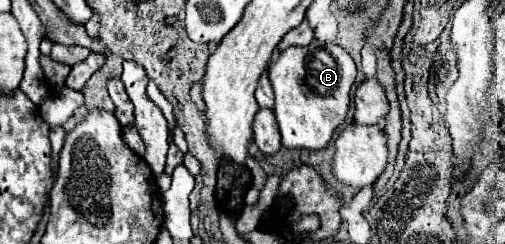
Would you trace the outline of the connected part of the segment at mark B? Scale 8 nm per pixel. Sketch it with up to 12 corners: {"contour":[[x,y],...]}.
{"contour":[[340,45],[288,47],[268,67],[286,149],[324,149],[356,65]]}

